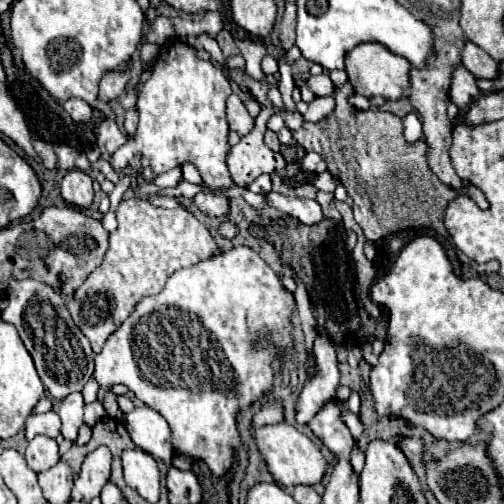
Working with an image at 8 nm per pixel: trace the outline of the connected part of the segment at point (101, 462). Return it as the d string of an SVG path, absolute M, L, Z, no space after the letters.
M98 447L92 453L86 455L82 469L74 481L72 489L72 499L94 499L100 495L104 483L110 479L110 465L112 465L112 455L108 447Z

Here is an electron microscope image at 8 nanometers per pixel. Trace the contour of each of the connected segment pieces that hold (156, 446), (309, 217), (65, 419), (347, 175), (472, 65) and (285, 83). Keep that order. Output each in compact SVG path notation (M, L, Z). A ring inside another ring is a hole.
M136 407L132 413L124 415L124 425L132 441L150 453L154 459L162 459L164 463L172 463L174 447L172 447L172 431L168 421L150 407Z
M268 193L268 203L276 207L282 213L288 213L296 217L304 225L316 225L322 221L322 209L312 199L300 199L300 197L286 197L282 193Z
M70 393L60 409L58 409L58 415L62 419L62 435L64 439L70 439L70 441L76 441L78 437L78 429L80 425L84 423L82 421L82 411L84 411L84 399L82 399L82 393Z
M344 87L334 91L334 99L336 99L336 111L318 123L304 123L304 127L294 133L294 139L304 151L316 151L326 161L328 171L346 187L348 197L352 199L354 219L364 229L366 239L378 241L402 229L434 229L438 235L444 235L446 231L444 231L442 219L444 219L446 205L450 199L464 193L470 193L472 199L478 203L478 207L486 207L486 197L476 185L468 183L454 191L432 173L432 169L428 167L428 157L426 157L426 151L428 151L426 141L406 145L402 137L404 127L402 127L400 117L388 111L354 109L350 103L344 101Z
M466 41L462 47L462 65L478 79L494 79L498 63L472 41Z
M284 59L280 61L280 80L278 87L282 94L286 110L296 111L296 104L292 99L293 89L295 89L296 86L292 71L290 71L290 67L284 63Z

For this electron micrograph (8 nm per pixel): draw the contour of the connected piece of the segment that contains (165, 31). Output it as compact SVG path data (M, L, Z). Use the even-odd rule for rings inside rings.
M158 15L152 25L150 25L150 33L146 37L148 43L158 43L158 45L164 45L168 39L174 37L174 27L172 27L172 21L168 17L162 17Z

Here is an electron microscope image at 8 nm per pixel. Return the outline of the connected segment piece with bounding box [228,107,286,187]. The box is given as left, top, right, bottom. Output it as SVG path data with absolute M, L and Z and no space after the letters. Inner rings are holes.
M262 107L260 115L256 117L256 127L248 135L241 137L238 145L230 149L228 169L238 187L248 187L258 175L272 173L286 165L283 156L268 149L264 143L266 121L270 119L270 115L272 115L272 109Z

